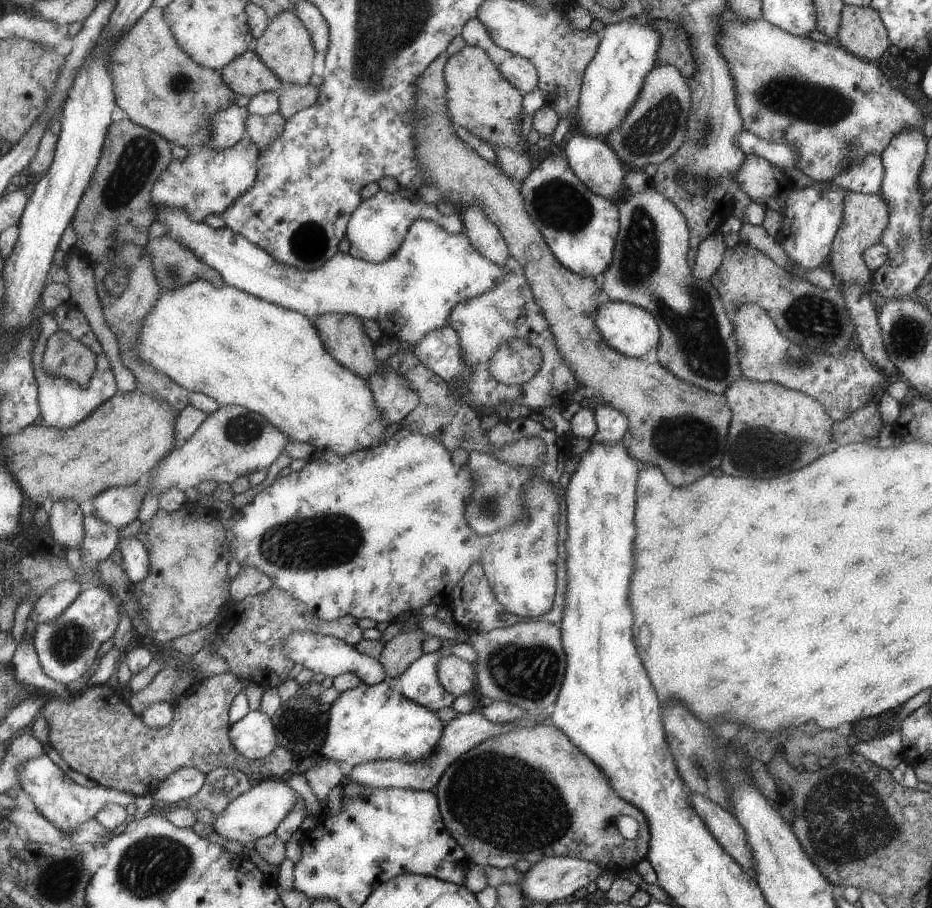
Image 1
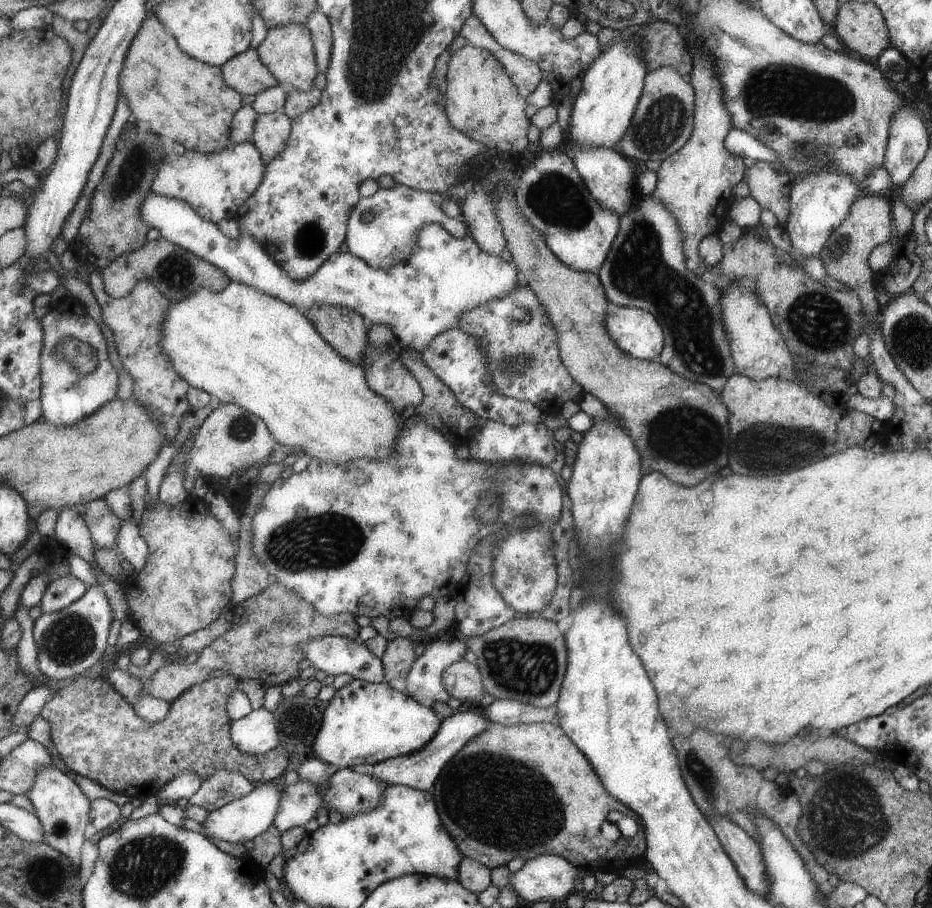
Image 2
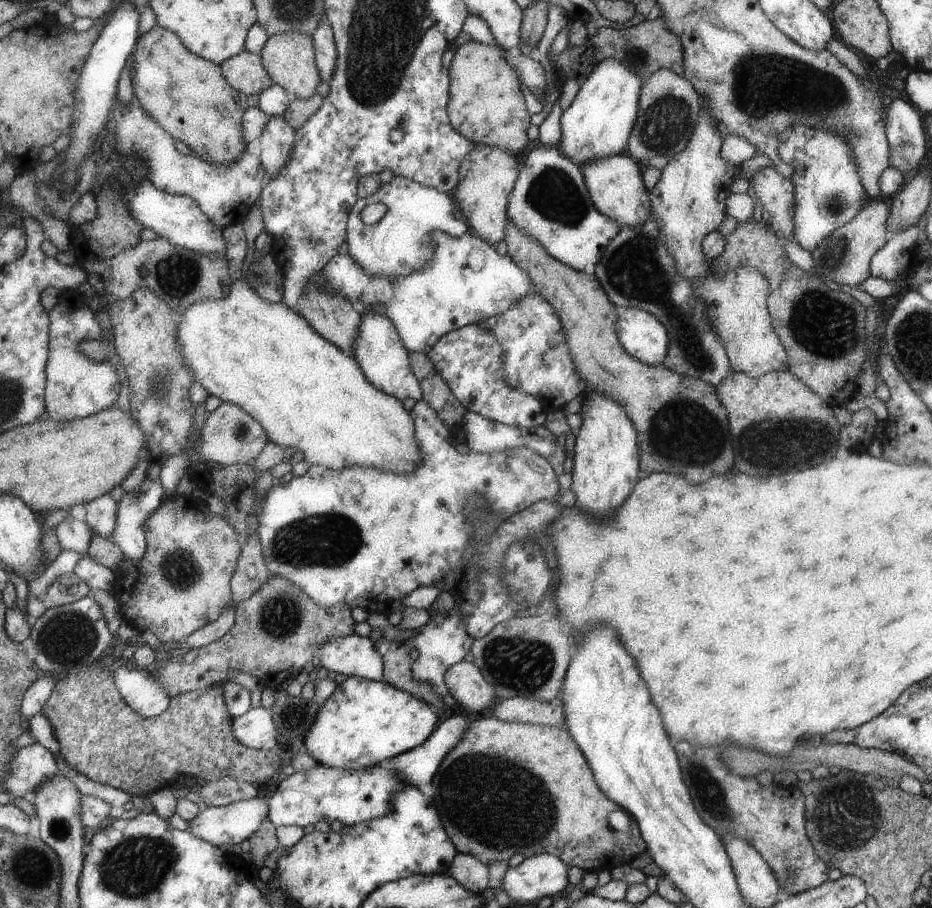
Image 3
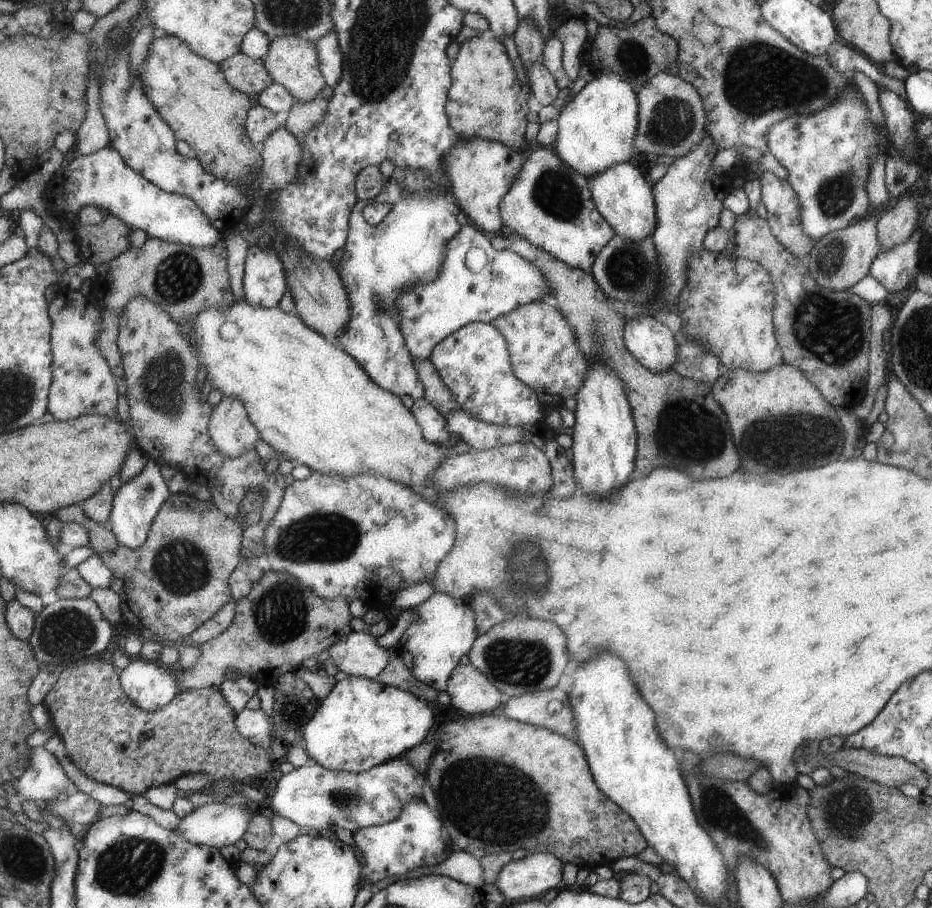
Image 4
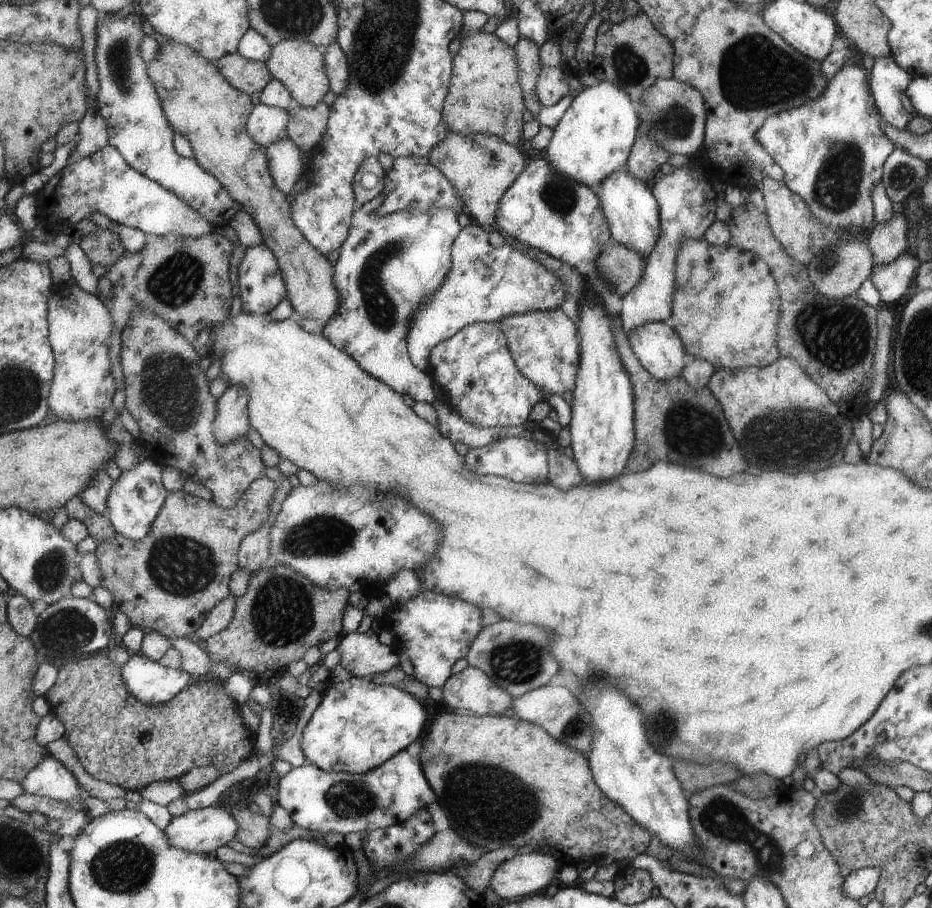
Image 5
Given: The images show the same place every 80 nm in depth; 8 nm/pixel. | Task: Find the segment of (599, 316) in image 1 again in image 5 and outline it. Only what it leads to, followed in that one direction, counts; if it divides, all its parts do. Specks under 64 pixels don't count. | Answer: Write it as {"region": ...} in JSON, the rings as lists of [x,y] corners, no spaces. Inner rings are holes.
{"region":[[[663,321],[645,323],[627,336],[637,360],[652,377],[668,381],[682,375],[688,355],[672,327]]]}

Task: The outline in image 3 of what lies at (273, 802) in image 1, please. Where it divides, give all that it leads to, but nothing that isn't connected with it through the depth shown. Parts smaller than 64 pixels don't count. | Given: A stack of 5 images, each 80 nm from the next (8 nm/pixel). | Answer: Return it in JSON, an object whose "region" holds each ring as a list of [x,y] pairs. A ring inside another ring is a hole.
{"region":[[[259,794],[247,800],[235,801],[225,806],[202,806],[201,810],[187,821],[186,831],[194,837],[204,840],[213,846],[237,844],[245,840],[253,831],[257,830],[263,819],[268,815],[268,802]]]}

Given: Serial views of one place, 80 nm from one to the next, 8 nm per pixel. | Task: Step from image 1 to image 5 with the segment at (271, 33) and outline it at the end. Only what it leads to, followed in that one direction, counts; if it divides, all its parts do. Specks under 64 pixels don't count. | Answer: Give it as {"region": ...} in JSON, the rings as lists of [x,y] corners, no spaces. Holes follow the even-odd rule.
{"region":[[[283,39],[270,47],[270,57],[265,63],[271,78],[281,82],[289,91],[290,98],[293,98],[301,107],[315,107],[323,98],[323,94],[329,90],[323,50],[323,47],[317,47],[301,39]]]}

